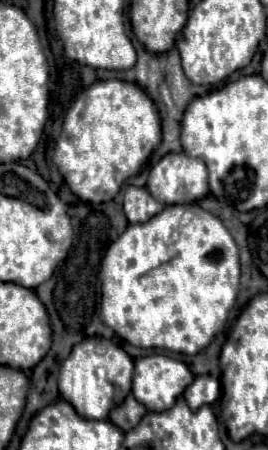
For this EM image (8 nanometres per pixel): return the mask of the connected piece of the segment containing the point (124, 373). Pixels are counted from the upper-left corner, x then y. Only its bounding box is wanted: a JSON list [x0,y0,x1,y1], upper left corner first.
[59,336,133,420]

